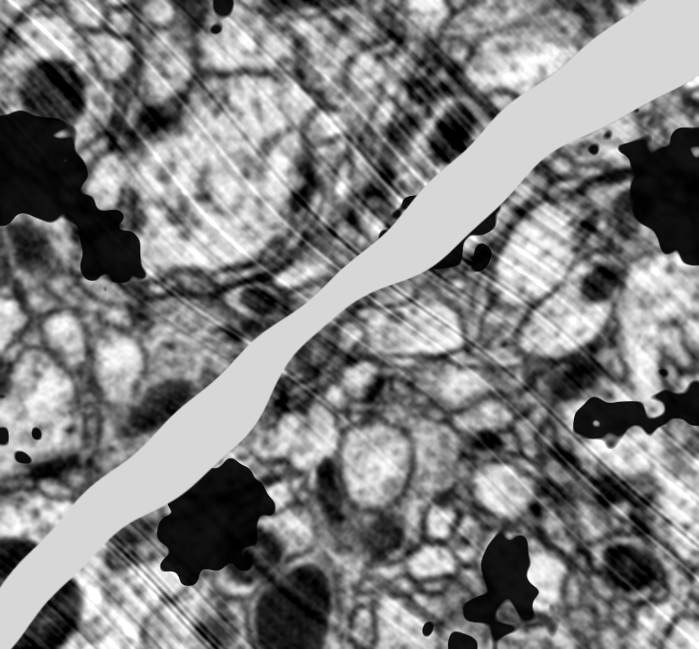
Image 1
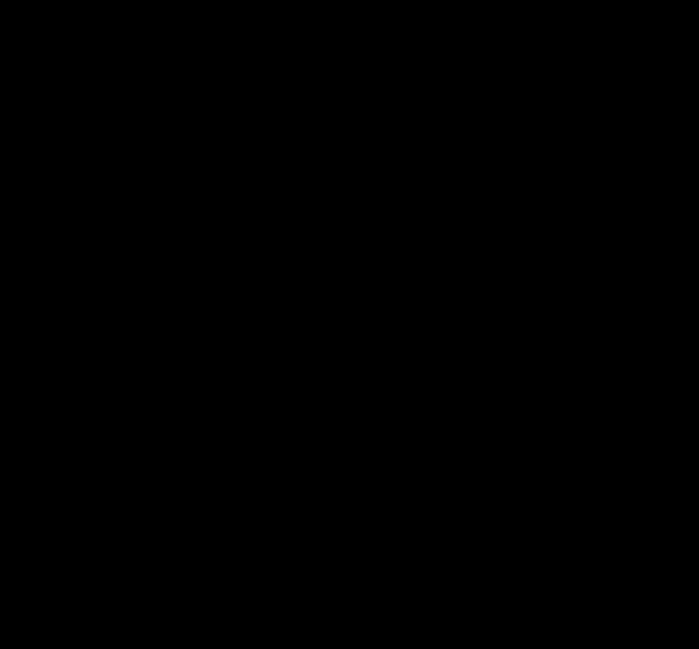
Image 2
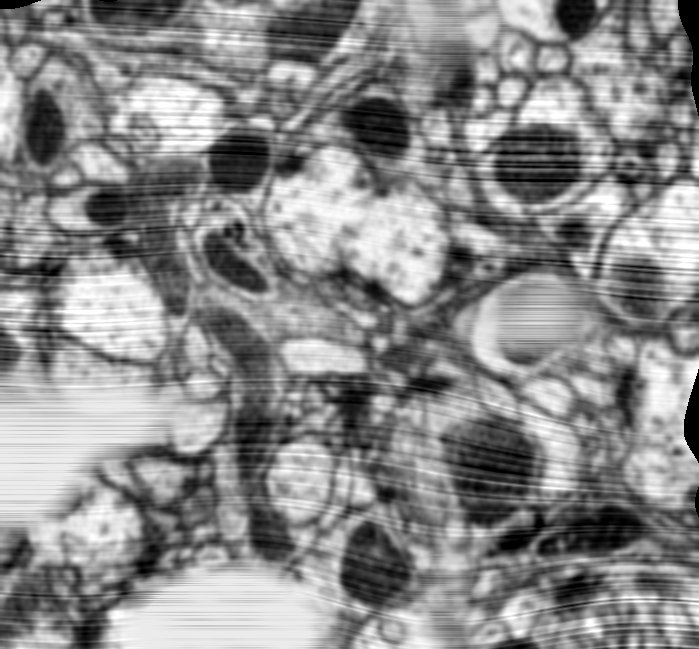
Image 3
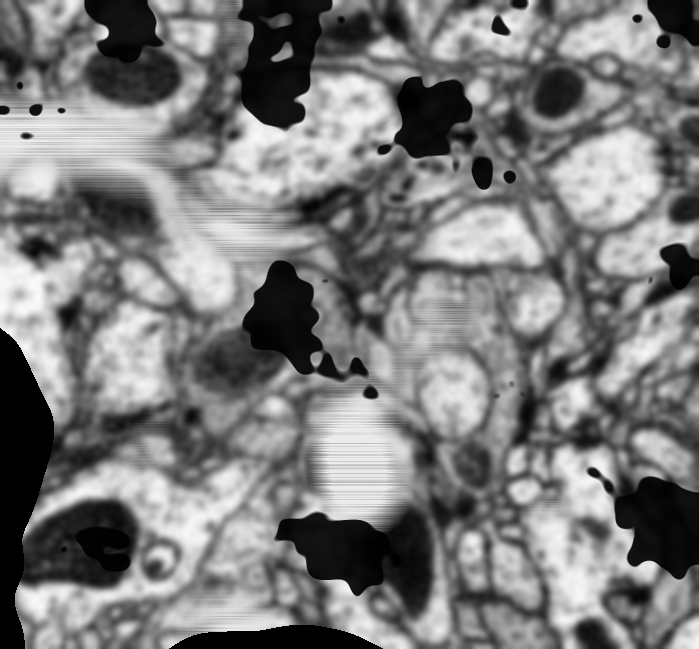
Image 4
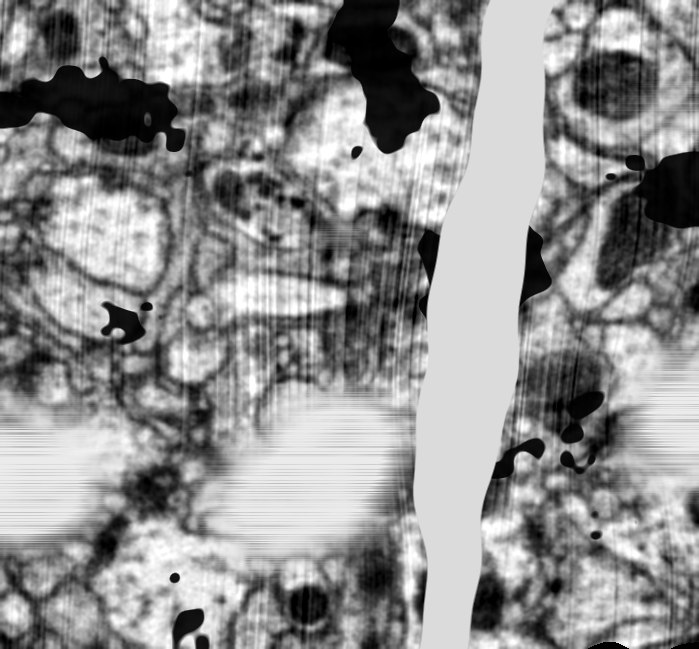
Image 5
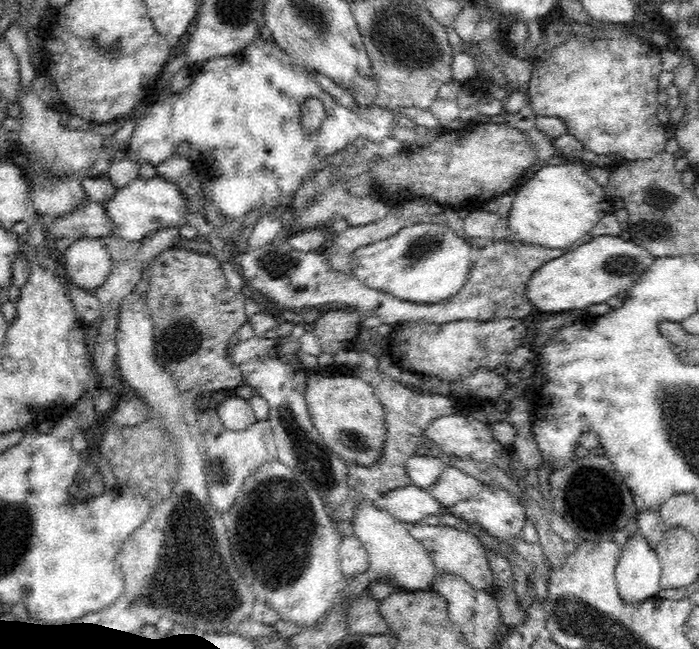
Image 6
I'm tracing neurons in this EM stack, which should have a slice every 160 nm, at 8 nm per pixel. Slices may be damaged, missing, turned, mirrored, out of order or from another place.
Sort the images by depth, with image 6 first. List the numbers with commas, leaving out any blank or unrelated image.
6, 1, 4, 5, 3

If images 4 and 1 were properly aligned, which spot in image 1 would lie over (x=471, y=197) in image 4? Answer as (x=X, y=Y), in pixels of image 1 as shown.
(x=398, y=308)

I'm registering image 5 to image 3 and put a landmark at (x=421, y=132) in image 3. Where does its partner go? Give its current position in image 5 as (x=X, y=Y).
(x=440, y=54)

